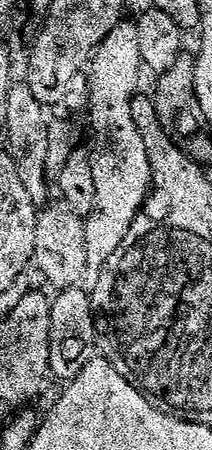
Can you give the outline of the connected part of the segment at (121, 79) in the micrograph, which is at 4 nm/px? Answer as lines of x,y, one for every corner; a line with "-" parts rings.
121,19
96,48
87,70
88,97
92,100
92,121
96,124
96,149
92,153
96,208
84,221
86,251
88,252
87,272
98,275
104,265
118,251
126,231
136,222
148,200
152,172
150,159
146,155
146,143
134,127
134,115
130,115
130,103
137,96
140,85
142,62
138,51
138,27
136,21

